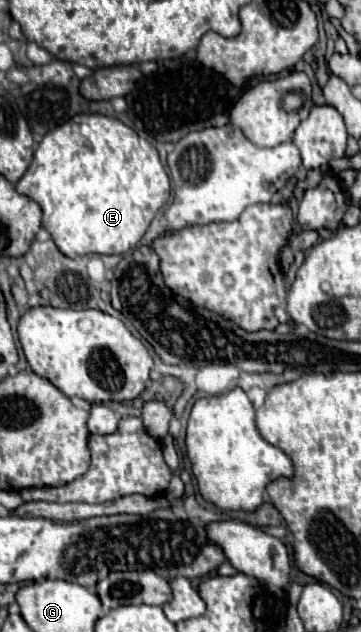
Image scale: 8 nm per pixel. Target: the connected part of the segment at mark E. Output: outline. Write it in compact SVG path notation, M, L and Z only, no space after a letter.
M77 114L45 134L33 154L31 166L17 182L17 192L41 206L43 228L65 256L77 258L85 254L125 254L135 248L159 208L169 200L171 180L159 160L157 148L145 138L139 138L121 120L103 114Z

